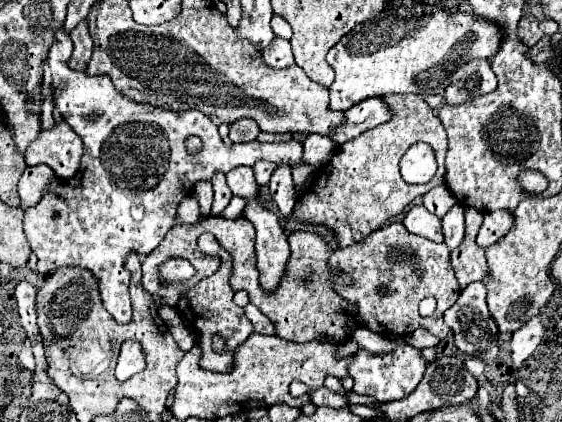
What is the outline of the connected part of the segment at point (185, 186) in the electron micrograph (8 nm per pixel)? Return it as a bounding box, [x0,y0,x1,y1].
[24,28,304,324]

